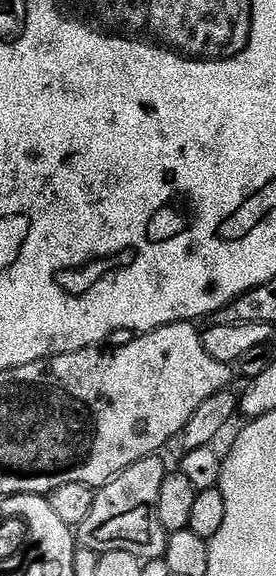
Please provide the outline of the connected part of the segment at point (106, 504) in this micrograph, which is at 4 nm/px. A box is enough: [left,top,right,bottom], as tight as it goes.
[78,457,168,560]

